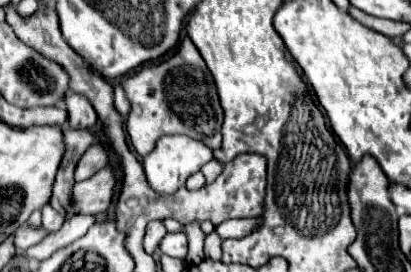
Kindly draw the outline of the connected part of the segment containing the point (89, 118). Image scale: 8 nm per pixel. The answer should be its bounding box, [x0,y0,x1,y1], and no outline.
[66,94,98,128]

